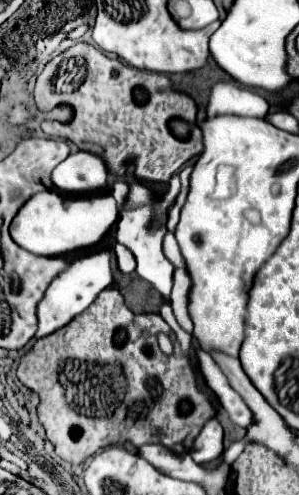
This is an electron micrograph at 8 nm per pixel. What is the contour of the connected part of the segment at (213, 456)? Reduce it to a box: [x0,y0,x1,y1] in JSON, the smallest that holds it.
[191,417,223,463]

